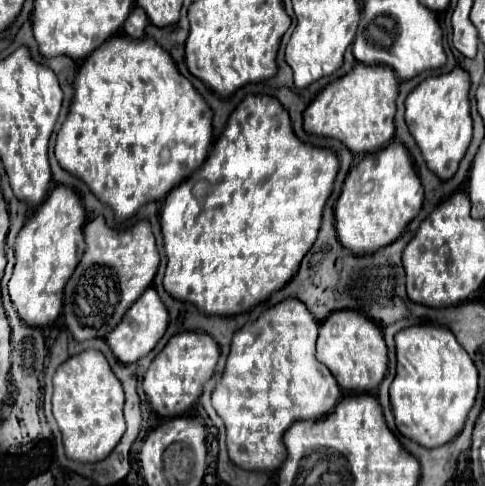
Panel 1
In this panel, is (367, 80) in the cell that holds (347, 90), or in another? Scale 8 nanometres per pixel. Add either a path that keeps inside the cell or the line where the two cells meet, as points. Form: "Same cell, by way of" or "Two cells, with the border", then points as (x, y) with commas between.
Same cell, by way of (358, 90)

